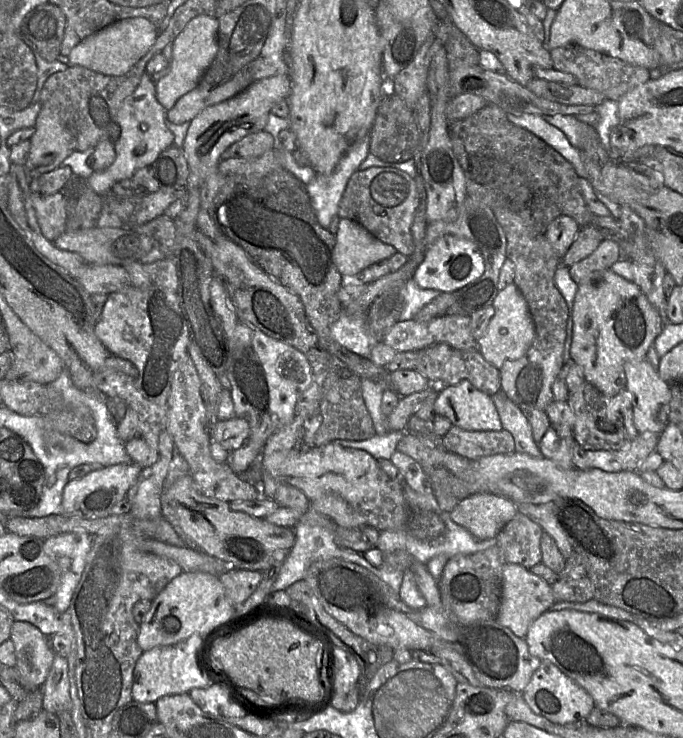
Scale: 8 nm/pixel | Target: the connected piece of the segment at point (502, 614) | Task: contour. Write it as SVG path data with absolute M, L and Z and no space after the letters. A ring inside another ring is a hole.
M505 563L502 571L502 594L496 621L509 628L517 637L525 638L531 623L556 603L551 584L532 574L529 569Z

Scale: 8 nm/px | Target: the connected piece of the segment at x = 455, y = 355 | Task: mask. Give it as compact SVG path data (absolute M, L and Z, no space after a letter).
M453 349L445 364L440 384L455 385L464 379L490 396L501 390L499 369L489 363L478 349Z

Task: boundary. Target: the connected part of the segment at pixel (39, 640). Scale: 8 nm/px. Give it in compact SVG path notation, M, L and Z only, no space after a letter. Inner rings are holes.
M15 620L10 638L15 647L20 684L28 692L41 688L55 656L48 637L32 623Z

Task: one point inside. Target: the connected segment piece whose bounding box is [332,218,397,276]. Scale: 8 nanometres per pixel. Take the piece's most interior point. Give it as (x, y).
(355, 248)

